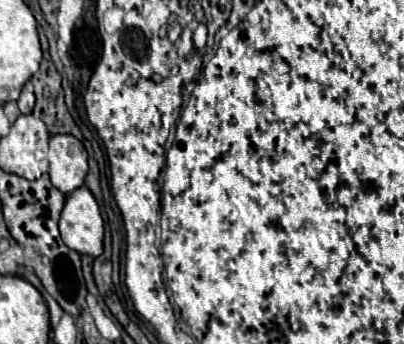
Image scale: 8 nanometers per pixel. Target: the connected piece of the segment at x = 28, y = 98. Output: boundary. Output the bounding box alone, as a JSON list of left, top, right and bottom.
[18,82,34,114]

